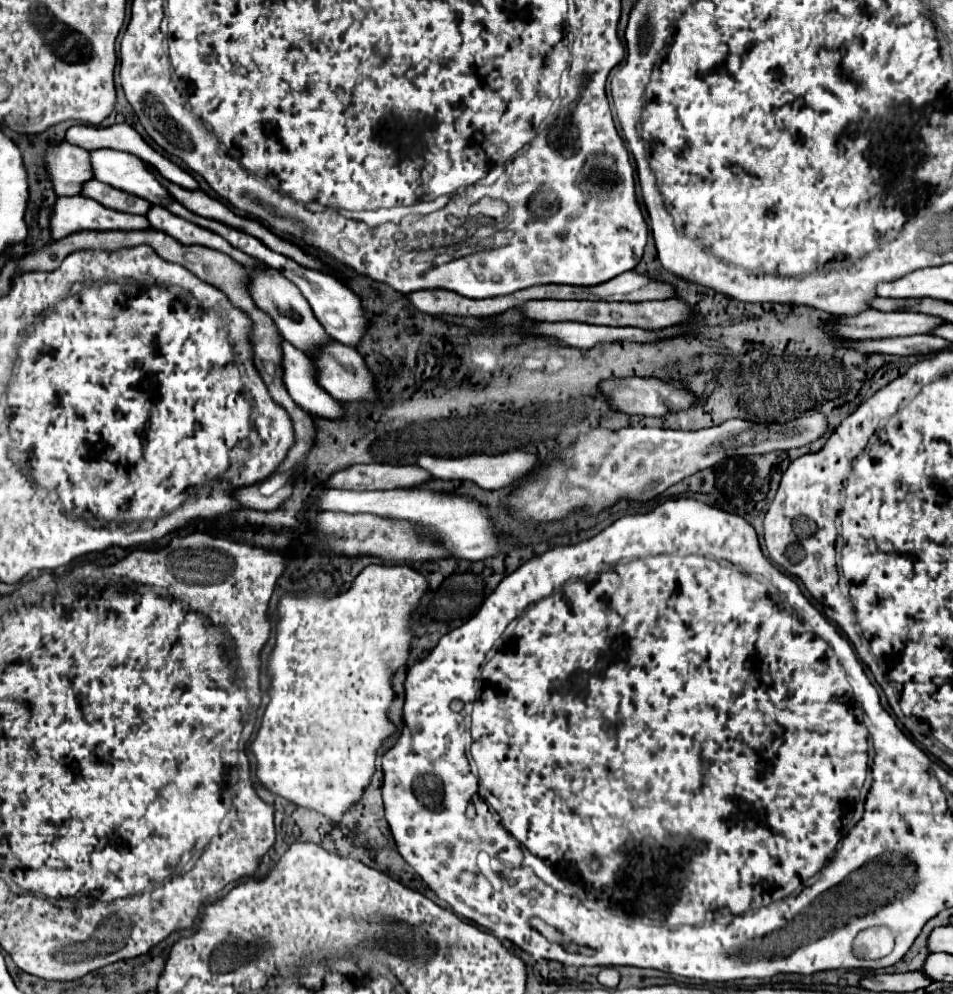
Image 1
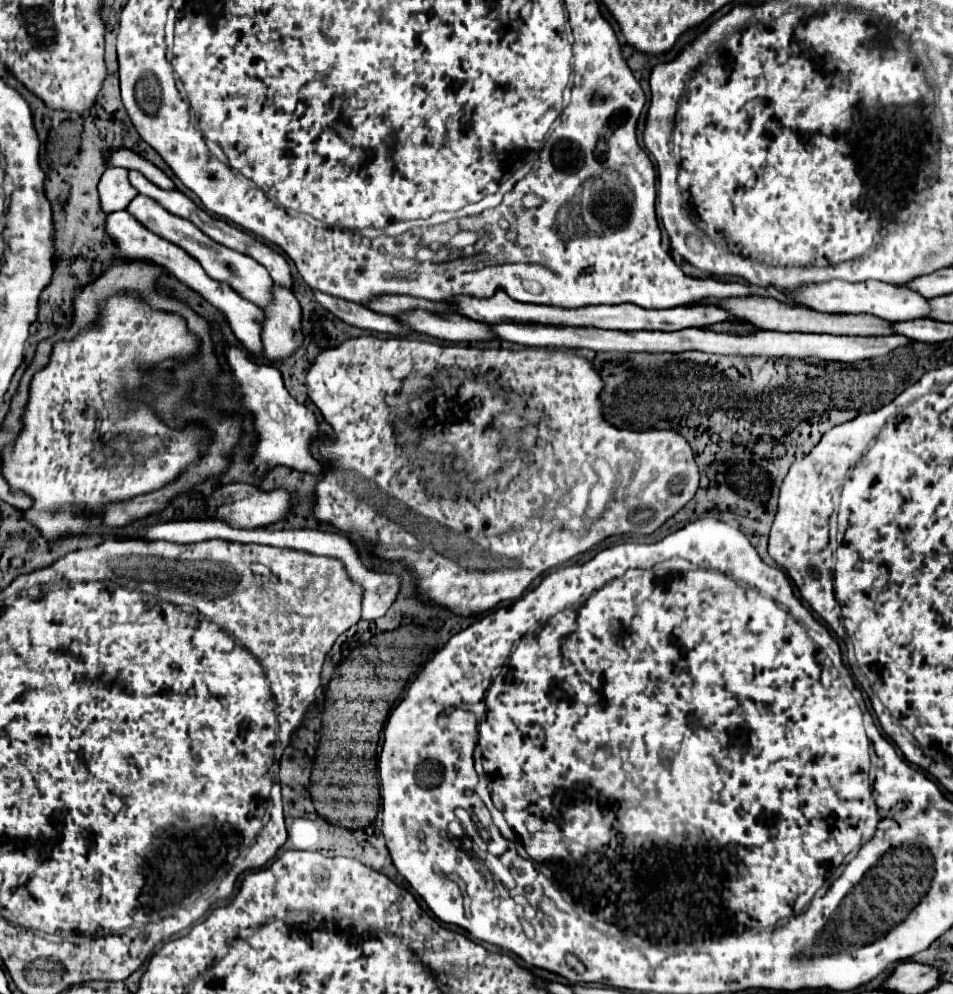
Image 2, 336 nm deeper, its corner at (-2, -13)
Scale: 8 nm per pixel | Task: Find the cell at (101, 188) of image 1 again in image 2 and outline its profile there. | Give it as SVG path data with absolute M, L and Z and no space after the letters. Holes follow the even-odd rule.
M135 196L131 200L131 204L127 206L127 212L137 220L141 222L147 230L151 230L153 234L181 246L187 254L191 254L203 268L205 272L217 280L217 282L223 282L223 284L229 284L237 294L241 294L245 300L253 302L255 306L259 308L265 308L273 302L273 282L271 282L271 276L267 274L267 270L263 270L263 266L259 266L259 262L255 262L251 256L243 256L239 252L233 252L231 248L225 248L217 242L213 242L209 236L203 236L203 232L191 224L191 222L185 222L183 218L179 216L173 216L173 214L167 214L167 210L163 210L157 202L151 202L151 198L147 196Z

